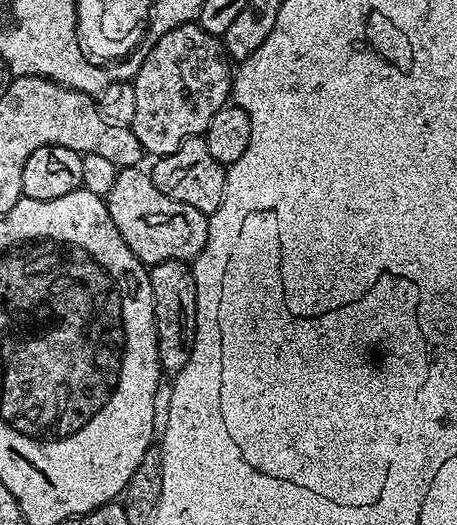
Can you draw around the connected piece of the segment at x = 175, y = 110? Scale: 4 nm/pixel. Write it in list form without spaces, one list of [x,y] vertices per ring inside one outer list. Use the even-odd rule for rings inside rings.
[[[195,22],[173,28],[150,43],[133,79],[137,112],[133,112],[130,125],[137,140],[141,140],[144,155],[177,152],[185,140],[206,135],[209,120],[231,98],[233,66],[231,70],[230,64],[222,41]]]

